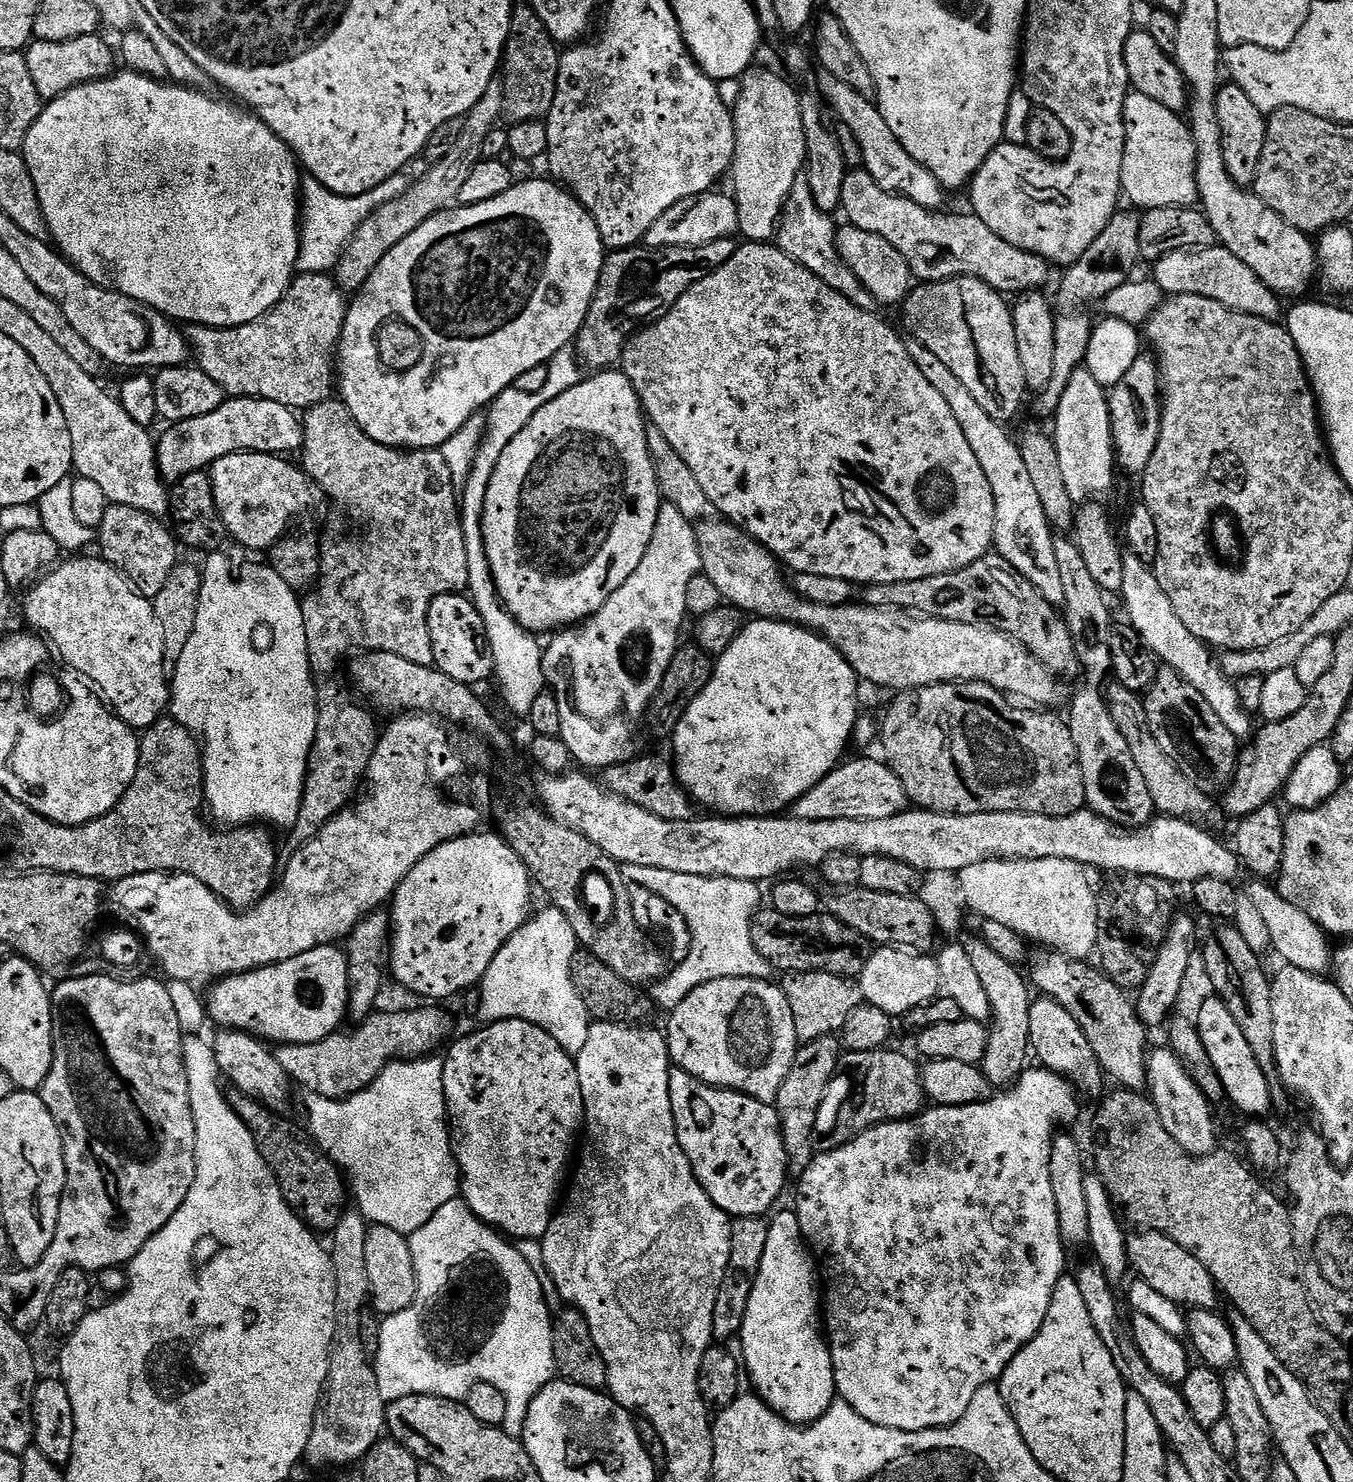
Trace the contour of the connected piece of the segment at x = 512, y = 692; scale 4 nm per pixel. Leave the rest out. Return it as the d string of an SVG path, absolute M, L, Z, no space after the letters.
M571 347L558 350L558 354L553 356L548 364L548 381L546 386L542 386L542 390L538 390L538 394L526 394L526 390L518 390L514 386L508 388L502 394L498 394L498 398L492 401L486 409L486 423L484 425L484 441L480 444L478 454L474 458L474 466L470 466L470 478L466 478L466 482L459 491L458 499L460 502L460 521L462 522L462 538L466 538L466 566L470 569L470 578L468 579L467 595L470 597L473 606L478 610L478 614L482 614L482 622L486 626L486 638L490 642L490 650L492 657L496 663L494 673L495 683L500 683L500 696L504 699L504 704L520 718L526 718L530 714L530 709L534 706L534 701L538 699L538 694L546 691L544 683L544 648L539 644L537 637L518 623L505 608L504 603L500 600L500 595L496 589L496 584L492 581L492 572L488 569L488 559L484 553L484 511L486 510L486 490L490 486L490 478L494 478L494 466L498 466L498 458L502 458L502 450L506 450L506 446L510 446L510 442L514 442L514 438L518 438L518 434L522 434L522 430L526 430L526 426L530 422L530 418L534 418L534 414L538 414L538 410L542 410L542 406L546 406L546 402L554 402L554 398L558 398L558 394L566 394L566 390L570 390L574 386L578 386L582 379L582 365L576 358L575 351Z

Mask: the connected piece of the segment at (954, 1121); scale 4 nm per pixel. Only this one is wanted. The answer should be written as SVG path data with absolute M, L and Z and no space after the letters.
M1043 1066L1032 1067L1025 1067L1015 1085L1001 1091L1004 1092L1001 1096L999 1093L991 1100L970 1106L932 1106L911 1120L880 1124L840 1148L813 1155L810 1166L799 1173L800 1197L794 1211L802 1226L804 1241L822 1273L822 1324L832 1355L836 1390L839 1399L862 1414L866 1422L874 1422L874 1426L921 1432L956 1424L970 1410L974 1394L982 1386L996 1384L1018 1350L1026 1347L1046 1322L1054 1286L1066 1272L1066 1245L1060 1236L1058 1206L1050 1186L1050 1150L1058 1135L1056 1127L1072 1124L1079 1118L1081 1097L1068 1077Z

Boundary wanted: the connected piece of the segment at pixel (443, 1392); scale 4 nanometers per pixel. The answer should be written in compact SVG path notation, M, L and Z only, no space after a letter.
M457 1198L446 1202L426 1226L408 1236L410 1254L414 1258L414 1274L416 1275L416 1297L406 1309L393 1316L383 1317L384 1325L380 1328L380 1345L374 1350L374 1367L378 1378L378 1390L386 1402L401 1400L407 1396L437 1396L447 1400L463 1401L470 1394L476 1384L489 1384L497 1390L502 1390L502 1398L506 1398L506 1418L504 1424L510 1426L513 1435L523 1437L526 1426L526 1414L530 1410L530 1402L534 1402L536 1393L544 1389L545 1384L554 1379L554 1365L552 1362L552 1322L553 1313L544 1312L544 1288L540 1285L541 1273L532 1269L532 1264L515 1248L515 1243L509 1242L497 1229L479 1220L470 1210L470 1206L463 1199Z

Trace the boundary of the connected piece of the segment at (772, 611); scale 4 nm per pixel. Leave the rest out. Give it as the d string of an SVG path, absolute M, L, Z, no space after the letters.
M709 518L699 521L695 529L703 575L708 576L714 586L718 586L718 594L722 594L725 602L740 609L741 613L748 615L749 612L749 617L752 618L799 624L802 628L817 632L844 655L863 683L865 680L876 688L896 688L897 693L902 693L910 688L925 688L935 684L975 682L990 686L1009 698L1027 702L1032 706L1052 706L1048 704L1056 700L1057 677L1053 676L1050 670L1046 670L1046 666L1042 666L1042 662L1038 662L1038 658L1034 658L1034 654L1030 654L1026 646L1022 646L1004 632L983 626L921 618L919 615L904 612L901 608L872 608L863 602L842 606L818 606L818 602L810 602L796 592L789 577L788 580L784 577L786 572L780 561L737 524L730 524L723 518Z

